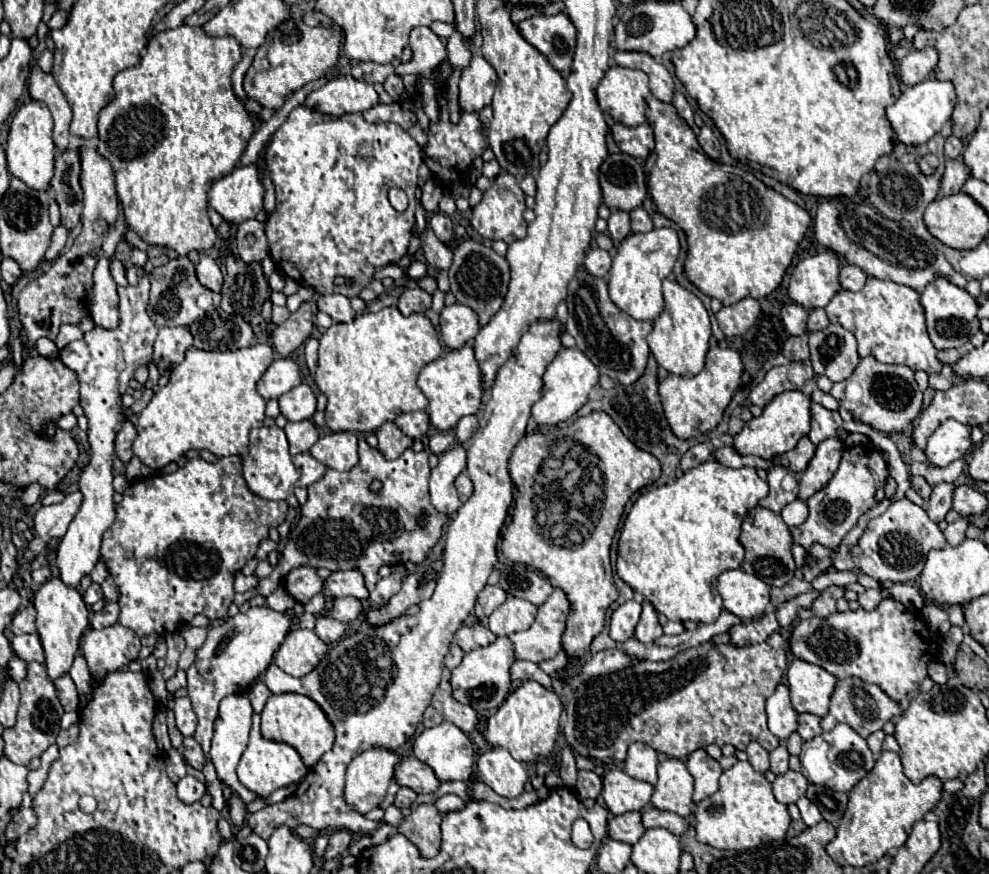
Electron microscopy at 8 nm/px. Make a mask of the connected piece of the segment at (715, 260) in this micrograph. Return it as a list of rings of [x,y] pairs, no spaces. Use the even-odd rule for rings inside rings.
[[[652,99],[648,101],[646,119],[654,131],[656,141],[656,147],[644,165],[648,195],[652,197],[656,211],[666,219],[674,221],[686,233],[688,241],[688,257],[684,263],[686,279],[692,285],[696,285],[704,295],[718,299],[722,305],[738,303],[744,297],[762,299],[774,289],[778,289],[786,269],[792,263],[794,251],[810,225],[810,215],[796,203],[788,201],[778,191],[766,187],[752,173],[742,171],[740,167],[722,165],[706,157],[694,131],[676,113],[674,105]]]

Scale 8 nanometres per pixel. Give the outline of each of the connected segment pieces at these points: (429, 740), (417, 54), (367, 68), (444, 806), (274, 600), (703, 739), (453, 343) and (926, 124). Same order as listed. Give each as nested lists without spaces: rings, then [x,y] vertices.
[[[448,721],[436,725],[436,727],[424,729],[416,737],[412,753],[416,759],[426,763],[440,781],[468,781],[472,775],[472,769],[474,769],[474,749],[472,749],[468,735],[464,731],[460,731],[454,723],[448,723]]]
[[[414,27],[410,31],[410,49],[412,59],[396,67],[396,75],[416,75],[430,77],[440,61],[446,57],[446,47],[440,43],[438,35],[430,27]]]
[[[362,61],[362,63],[354,63],[354,67],[352,67],[352,71],[350,71],[350,75],[352,75],[354,79],[366,81],[366,83],[370,83],[370,85],[380,85],[380,83],[384,83],[386,77],[392,75],[392,73],[394,73],[392,63],[380,65],[380,63],[372,63],[372,61],[368,61],[368,63],[364,63],[364,61]]]
[[[442,795],[440,799],[436,799],[434,805],[438,807],[438,811],[440,811],[442,815],[446,815],[446,813],[450,813],[450,811],[458,811],[458,809],[462,809],[462,807],[466,805],[466,801],[460,799],[458,795]]]
[[[278,587],[272,595],[266,597],[264,607],[266,607],[266,609],[274,609],[274,611],[284,613],[284,611],[290,611],[290,609],[294,607],[294,603],[296,603],[296,601],[294,601],[282,587]]]
[[[772,633],[764,643],[748,645],[748,647],[734,647],[730,643],[714,645],[702,643],[694,649],[678,653],[668,663],[650,663],[640,661],[628,669],[592,677],[580,683],[568,705],[566,705],[566,723],[564,723],[564,739],[568,747],[582,755],[594,757],[604,761],[604,757],[614,761],[626,759],[626,749],[630,743],[646,743],[658,753],[674,759],[686,759],[692,751],[704,749],[710,743],[724,745],[730,743],[736,749],[746,749],[750,741],[758,741],[766,751],[772,751],[780,745],[780,741],[768,731],[766,725],[766,711],[764,703],[774,693],[776,685],[782,681],[786,671],[786,643],[780,633]]]
[[[460,303],[444,307],[440,311],[440,337],[450,349],[460,349],[468,339],[480,331],[476,313]]]
[[[926,79],[914,87],[906,89],[896,99],[896,103],[886,109],[886,117],[892,125],[898,141],[902,141],[904,145],[922,145],[930,137],[934,137],[942,129],[942,125],[950,119],[954,101],[956,101],[956,95],[954,95],[954,85],[950,81]]]

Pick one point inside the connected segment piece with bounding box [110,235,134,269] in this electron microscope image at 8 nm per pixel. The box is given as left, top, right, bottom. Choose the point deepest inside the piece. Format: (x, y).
(124, 250)

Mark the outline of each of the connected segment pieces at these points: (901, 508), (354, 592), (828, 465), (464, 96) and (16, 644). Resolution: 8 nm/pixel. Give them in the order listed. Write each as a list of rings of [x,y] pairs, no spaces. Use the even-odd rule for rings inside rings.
[[[900,499],[894,501],[880,517],[868,521],[864,535],[852,549],[852,555],[856,557],[856,567],[860,567],[862,573],[870,575],[872,579],[878,579],[880,583],[886,581],[906,583],[918,579],[930,549],[944,549],[944,547],[946,539],[938,529],[938,525],[930,521],[926,511],[908,499]]]
[[[356,569],[330,573],[330,577],[324,579],[322,587],[324,587],[322,589],[324,599],[338,599],[338,597],[346,597],[346,595],[358,597],[358,599],[368,599],[368,589],[364,585],[364,577]]]
[[[828,437],[816,447],[816,453],[808,467],[800,475],[800,493],[798,499],[806,501],[812,497],[818,489],[822,489],[830,477],[836,473],[840,459],[844,453],[844,445],[836,437]]]
[[[476,53],[460,77],[460,107],[468,113],[480,113],[492,103],[492,93],[496,87],[496,71],[492,65]]]
[[[14,635],[10,643],[16,657],[24,659],[26,663],[30,661],[44,663],[44,651],[42,651],[42,643],[38,635]]]

